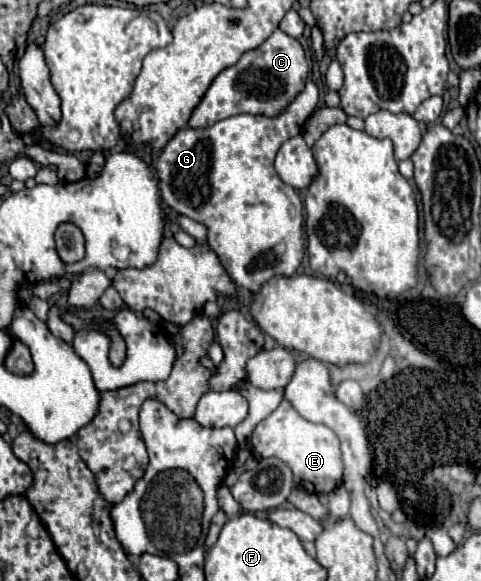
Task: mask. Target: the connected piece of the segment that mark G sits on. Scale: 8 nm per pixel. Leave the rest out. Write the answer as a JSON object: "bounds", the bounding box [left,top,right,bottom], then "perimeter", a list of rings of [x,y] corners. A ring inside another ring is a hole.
{"bounds":[155,80,318,292],"perimeter":[[[307,80],[303,92],[297,94],[295,100],[289,102],[289,106],[283,108],[283,112],[279,112],[277,116],[237,114],[209,128],[183,128],[175,134],[175,138],[171,138],[171,142],[163,148],[161,156],[157,158],[155,176],[159,180],[159,192],[163,202],[173,212],[207,226],[209,248],[219,256],[231,280],[251,292],[259,290],[259,286],[275,274],[291,276],[301,266],[305,254],[303,202],[295,188],[287,186],[275,174],[273,160],[279,146],[287,138],[301,134],[303,124],[313,114],[318,101],[318,87],[312,80]]]}

